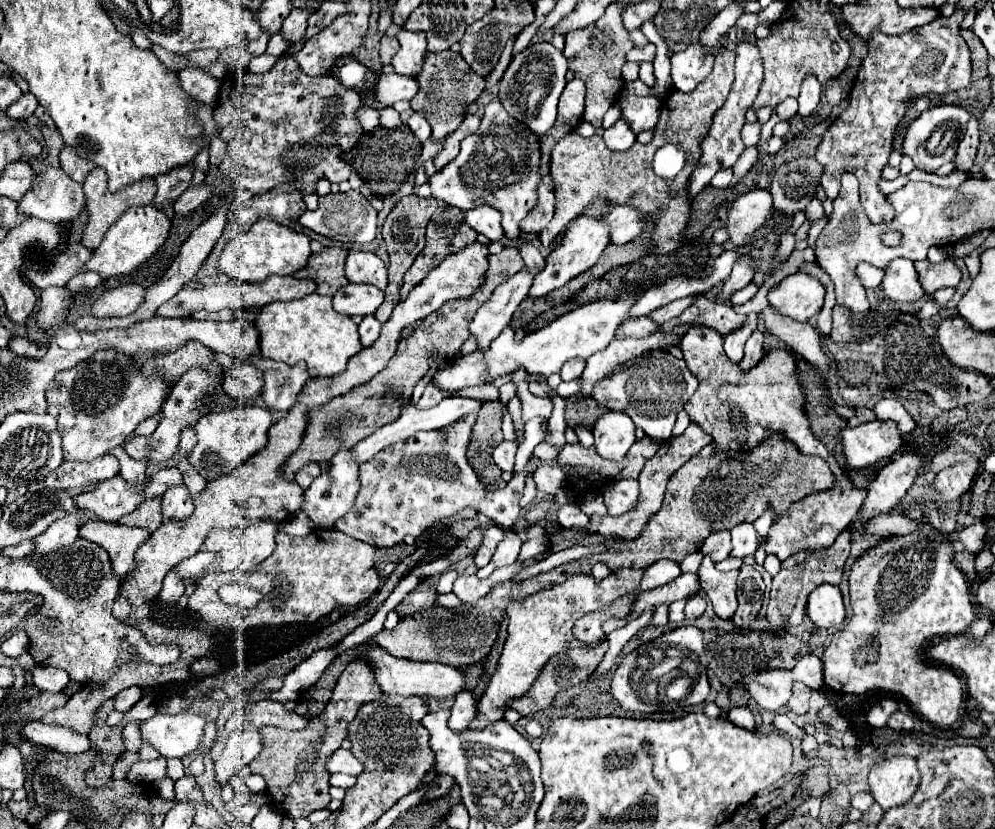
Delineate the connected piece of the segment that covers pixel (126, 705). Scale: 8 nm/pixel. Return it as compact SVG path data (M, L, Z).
M129 687L115 697L115 709L129 711L137 701L139 701L139 687Z

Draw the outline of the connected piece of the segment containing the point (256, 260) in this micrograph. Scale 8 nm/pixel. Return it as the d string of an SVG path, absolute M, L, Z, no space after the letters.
M261 217L247 233L233 237L221 253L219 269L235 281L265 281L269 275L293 275L307 265L311 239L269 217Z

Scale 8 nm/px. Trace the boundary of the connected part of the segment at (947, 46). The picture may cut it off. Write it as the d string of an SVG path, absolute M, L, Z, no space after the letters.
M957 9L951 17L937 17L937 21L917 27L909 33L889 37L873 33L869 39L869 53L857 73L855 87L851 91L849 107L831 123L823 141L817 147L815 159L823 165L821 187L829 199L839 193L839 179L843 173L855 173L861 183L863 209L873 223L883 223L893 217L893 207L879 191L877 181L881 169L887 165L893 131L903 119L907 103L921 93L953 93L965 89L971 77L969 47L959 35L963 9Z

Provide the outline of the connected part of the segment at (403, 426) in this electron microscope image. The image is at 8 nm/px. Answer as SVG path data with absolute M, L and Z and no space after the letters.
M449 397L449 399L443 399L439 405L431 407L431 409L417 409L415 405L405 405L403 411L401 411L401 417L393 423L387 423L385 427L377 429L373 435L365 437L363 441L359 441L357 445L351 447L351 457L357 461L357 463L365 463L369 461L375 453L379 453L381 449L393 445L393 443L399 443L399 441L405 441L409 439L411 435L415 435L417 431L433 431L433 429L441 429L445 425L451 425L453 421L457 421L457 417L465 417L465 413L477 413L481 407L481 401L475 401L475 399L463 399L463 397Z

